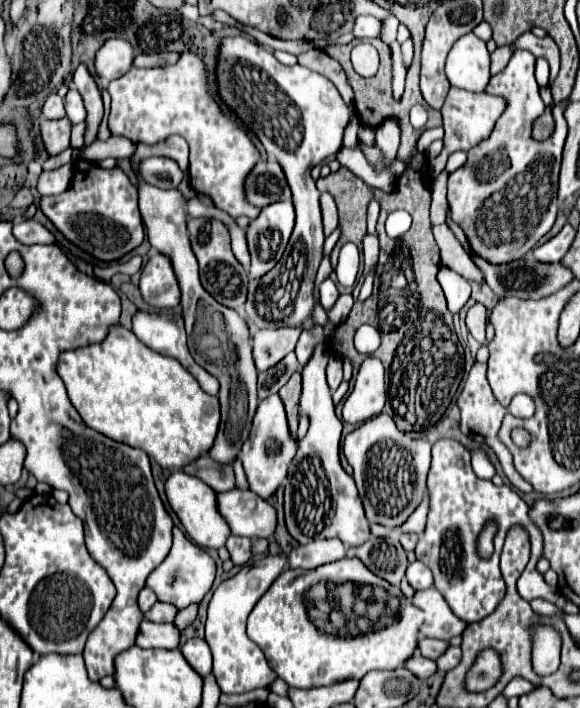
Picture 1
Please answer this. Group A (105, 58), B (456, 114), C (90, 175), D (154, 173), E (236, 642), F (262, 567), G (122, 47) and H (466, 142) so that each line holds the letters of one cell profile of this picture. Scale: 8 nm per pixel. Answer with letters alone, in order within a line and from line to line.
A G
B H
C
D
E F

